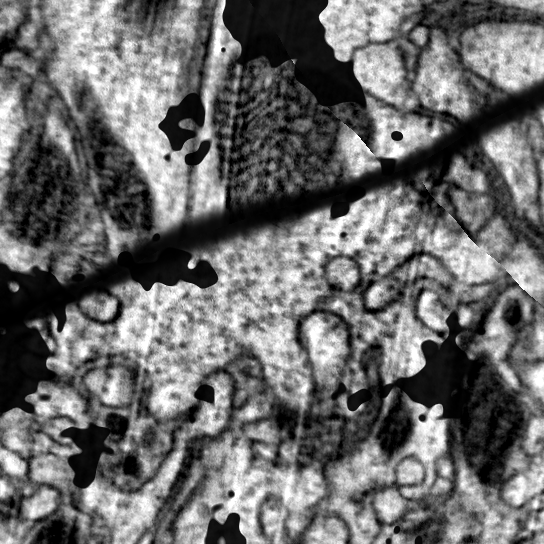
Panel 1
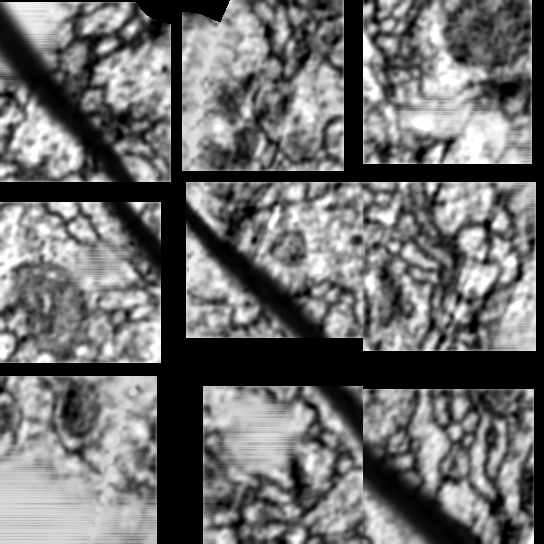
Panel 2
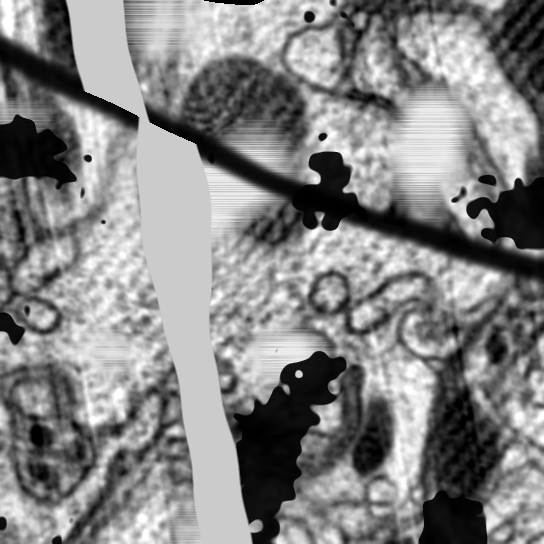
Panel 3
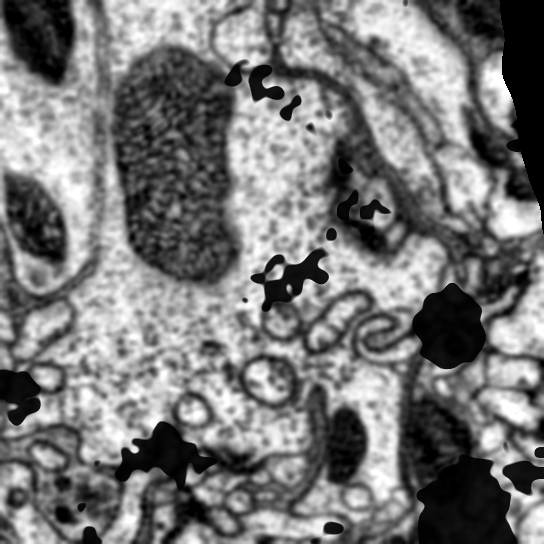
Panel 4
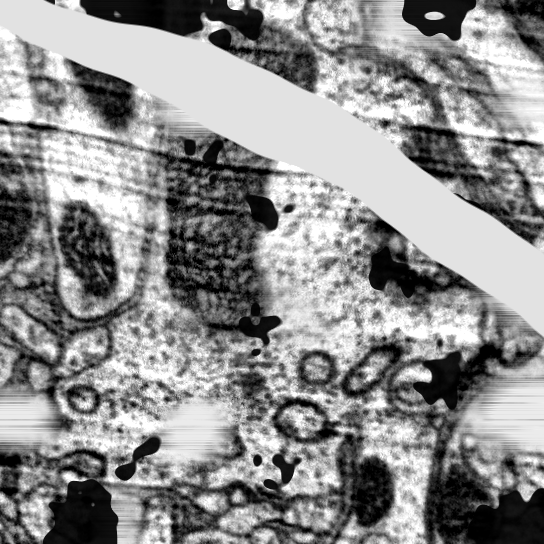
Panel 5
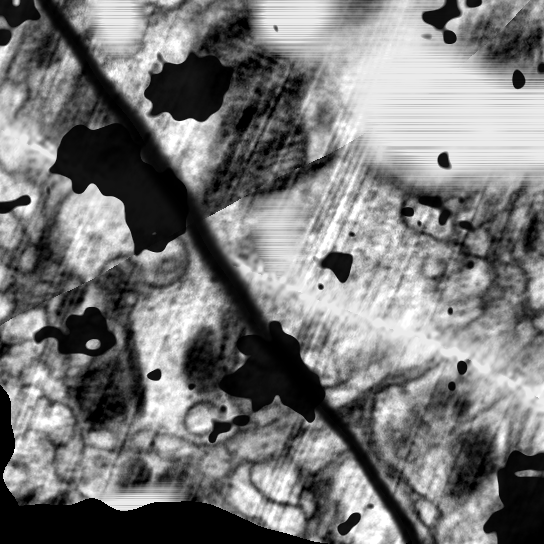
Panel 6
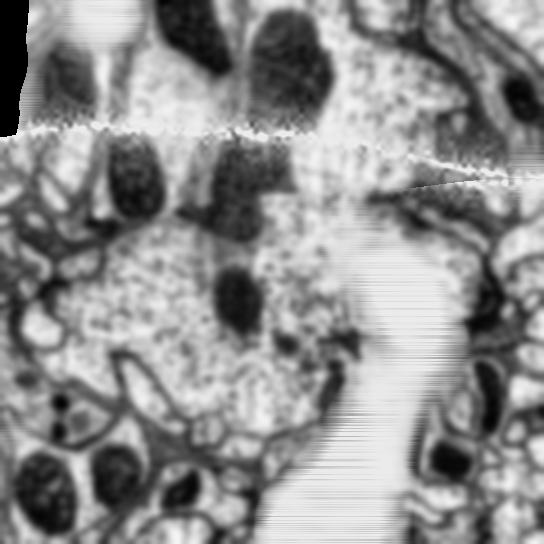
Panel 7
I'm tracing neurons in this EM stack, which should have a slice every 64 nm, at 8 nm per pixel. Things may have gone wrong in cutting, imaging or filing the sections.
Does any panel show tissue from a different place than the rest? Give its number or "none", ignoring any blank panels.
2

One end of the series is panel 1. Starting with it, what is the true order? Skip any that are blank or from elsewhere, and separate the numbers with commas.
1, 3, 4, 5, 6, 7

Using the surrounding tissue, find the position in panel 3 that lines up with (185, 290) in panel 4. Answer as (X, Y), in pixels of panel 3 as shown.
(247, 247)

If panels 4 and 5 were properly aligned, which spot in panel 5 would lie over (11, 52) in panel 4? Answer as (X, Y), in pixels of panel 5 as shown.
(73, 68)

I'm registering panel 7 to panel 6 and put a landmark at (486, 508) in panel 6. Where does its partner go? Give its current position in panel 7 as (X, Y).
(26, 532)

